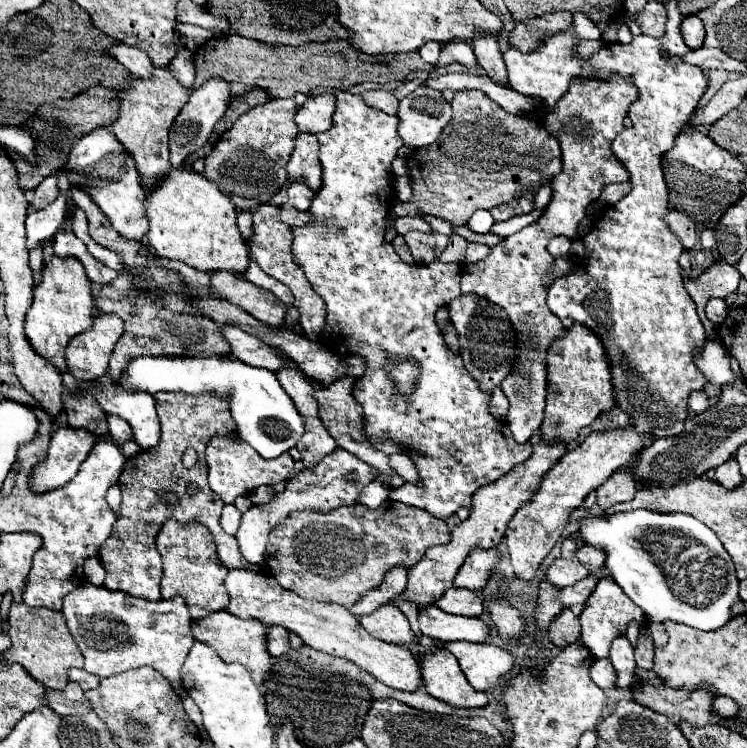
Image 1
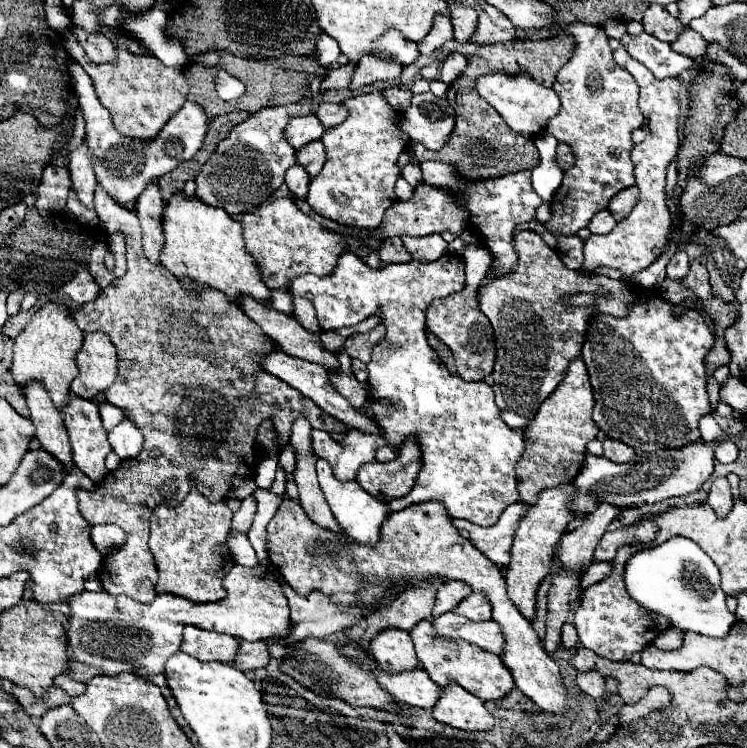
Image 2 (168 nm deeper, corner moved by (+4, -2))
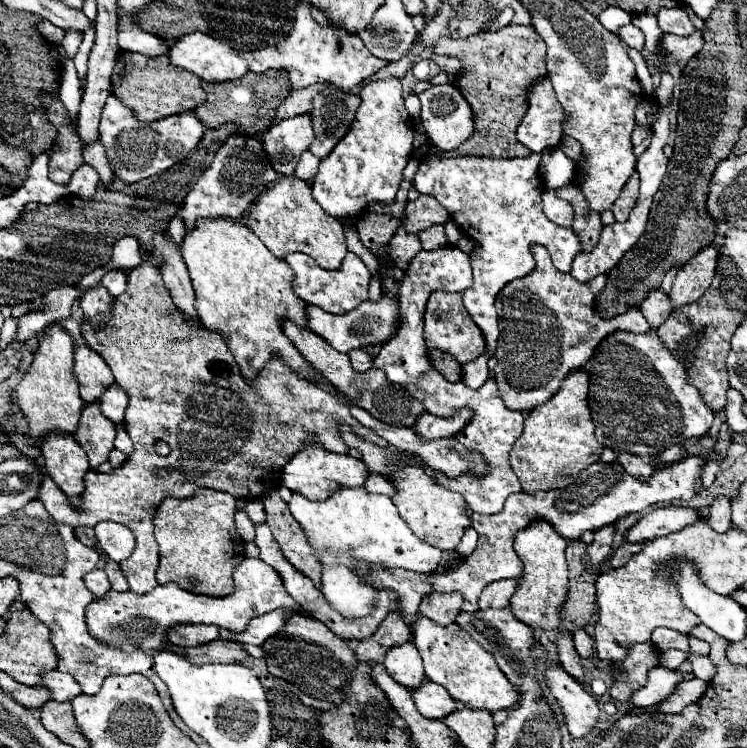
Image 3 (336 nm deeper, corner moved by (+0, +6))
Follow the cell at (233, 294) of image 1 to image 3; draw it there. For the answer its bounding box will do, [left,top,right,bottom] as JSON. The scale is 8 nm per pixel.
[284,321,426,427]

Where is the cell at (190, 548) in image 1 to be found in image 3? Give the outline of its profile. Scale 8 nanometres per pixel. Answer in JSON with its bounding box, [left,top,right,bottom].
[154,489,244,597]

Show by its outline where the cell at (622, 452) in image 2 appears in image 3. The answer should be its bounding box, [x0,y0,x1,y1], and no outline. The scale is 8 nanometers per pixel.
[618,453,654,481]

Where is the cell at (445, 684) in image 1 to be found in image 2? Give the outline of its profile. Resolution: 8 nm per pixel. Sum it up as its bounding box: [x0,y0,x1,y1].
[432,685,494,731]

